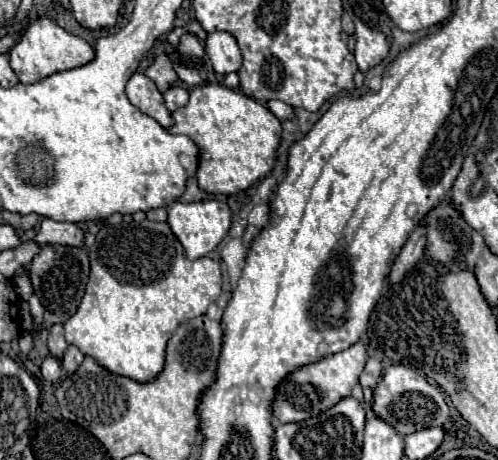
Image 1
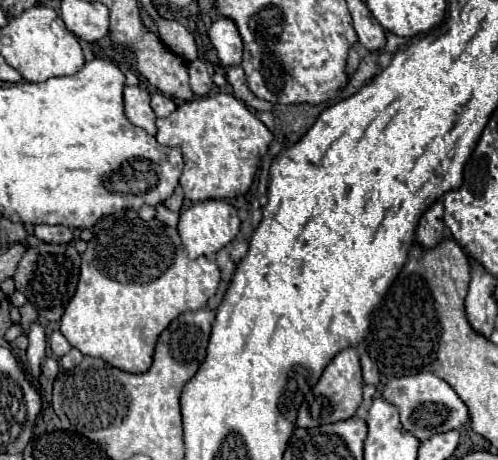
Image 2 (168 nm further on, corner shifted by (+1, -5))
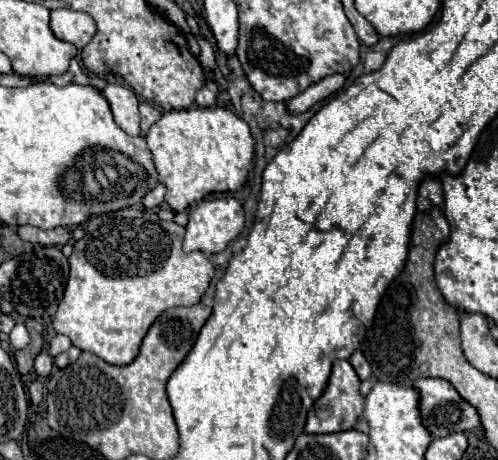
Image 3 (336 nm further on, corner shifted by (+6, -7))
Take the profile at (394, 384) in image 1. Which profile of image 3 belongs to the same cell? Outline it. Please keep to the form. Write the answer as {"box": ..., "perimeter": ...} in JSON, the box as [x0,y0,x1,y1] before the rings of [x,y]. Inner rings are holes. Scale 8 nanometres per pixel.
{"box":[414,378,482,438],"perimeter":[[[420,378],[414,380],[414,386],[420,392],[424,426],[434,438],[448,436],[452,432],[468,432],[482,426],[478,410],[468,404],[448,380]]]}

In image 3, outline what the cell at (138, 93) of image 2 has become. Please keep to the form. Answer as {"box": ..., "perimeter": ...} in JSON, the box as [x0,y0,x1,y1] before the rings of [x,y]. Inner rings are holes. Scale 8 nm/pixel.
{"box":[100,82,140,136],"perimeter":[[[110,82],[100,94],[108,100],[114,122],[128,132],[130,136],[140,136],[140,114],[138,114],[138,98],[132,88]]]}

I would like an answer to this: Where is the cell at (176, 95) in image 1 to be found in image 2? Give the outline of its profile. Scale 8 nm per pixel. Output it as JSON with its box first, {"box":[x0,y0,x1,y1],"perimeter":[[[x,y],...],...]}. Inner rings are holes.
{"box":[151,92,177,118],"perimeter":[[[153,92],[151,94],[151,106],[153,106],[157,118],[165,118],[165,116],[169,116],[177,108],[173,98],[167,96],[167,94],[161,94],[161,92]]]}

